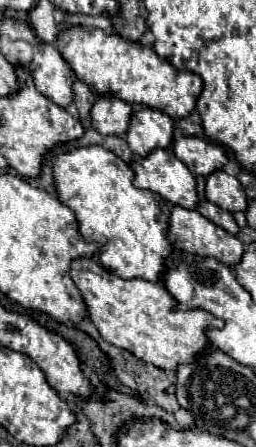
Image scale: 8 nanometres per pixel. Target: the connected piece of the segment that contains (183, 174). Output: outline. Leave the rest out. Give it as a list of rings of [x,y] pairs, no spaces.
[[[156,148],[144,158],[134,156],[130,168],[134,170],[134,184],[138,188],[152,190],[164,200],[190,210],[198,206],[194,176],[170,150]]]

